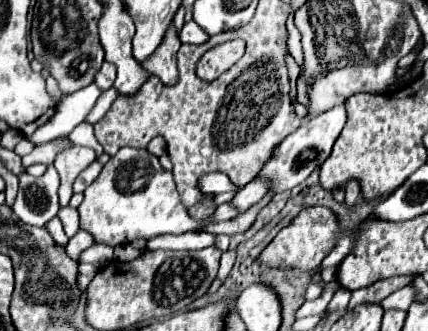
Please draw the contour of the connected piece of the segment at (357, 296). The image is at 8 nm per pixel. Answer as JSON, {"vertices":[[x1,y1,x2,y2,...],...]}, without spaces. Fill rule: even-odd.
{"vertices":[[402,275,402,277,390,277,386,281,374,283,368,289,360,289,360,291,353,291,349,301,347,310,352,311,354,305,358,303,380,303,382,299,386,299,390,293,402,289,404,285,408,285,412,281,412,275]]}

